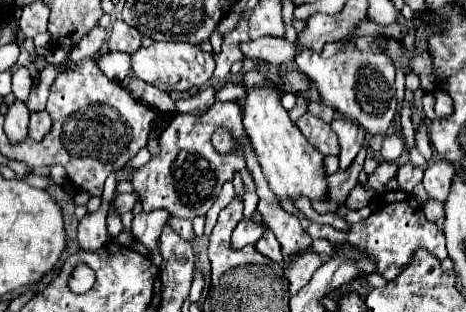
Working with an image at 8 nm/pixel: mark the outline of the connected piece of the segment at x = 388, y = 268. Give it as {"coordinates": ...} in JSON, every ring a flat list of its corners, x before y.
{"coordinates":[[387,191,387,193,383,193,383,197,377,197,375,203,363,207,361,211,351,211,347,207,339,207,337,215,347,221,347,225,349,225,347,231,341,231,333,225,321,225,321,223,309,221,307,233,311,235,311,239,327,239,337,247,351,245,351,247,359,249,361,253,365,253,367,257,371,257,375,261,377,273,389,281,395,279,395,275,399,275,399,271,403,271,403,267,411,259,411,251,415,251,417,247,429,249,439,259,447,257,443,231,435,223,427,221,419,203,405,191,391,191,391,193]]}

